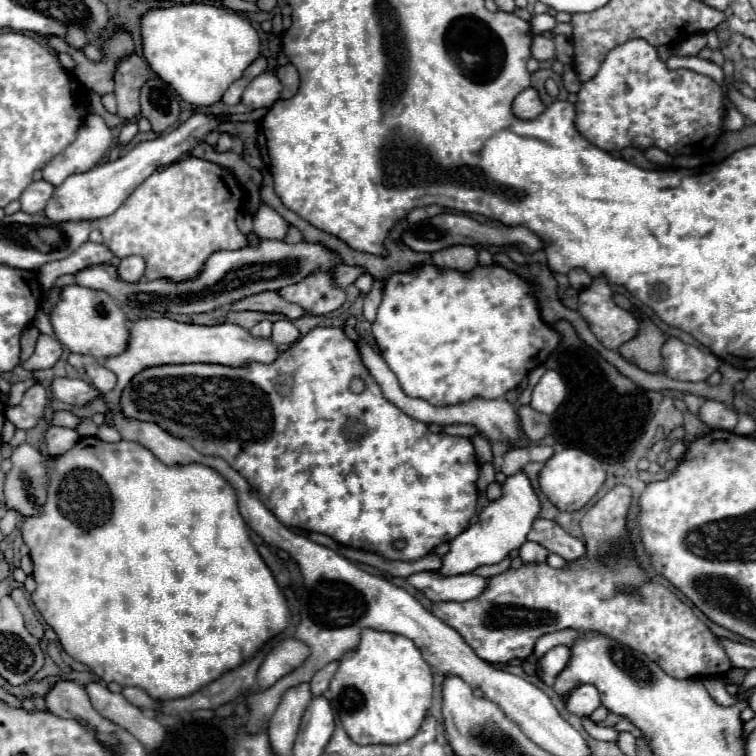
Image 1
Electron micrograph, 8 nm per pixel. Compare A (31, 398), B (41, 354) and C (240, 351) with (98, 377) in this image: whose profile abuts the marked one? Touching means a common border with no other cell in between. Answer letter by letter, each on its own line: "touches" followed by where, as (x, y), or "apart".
A: apart
B: apart
C: touches (113, 372)

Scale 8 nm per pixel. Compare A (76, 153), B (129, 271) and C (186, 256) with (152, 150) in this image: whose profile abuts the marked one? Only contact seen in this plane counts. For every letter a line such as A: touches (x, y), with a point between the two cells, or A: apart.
A: touches (79, 172)
B: apart
C: touches (126, 198)

